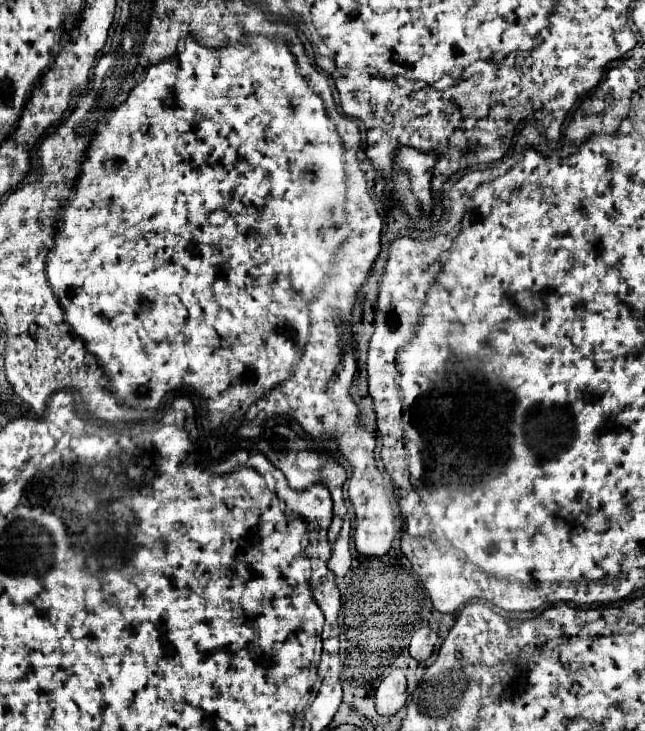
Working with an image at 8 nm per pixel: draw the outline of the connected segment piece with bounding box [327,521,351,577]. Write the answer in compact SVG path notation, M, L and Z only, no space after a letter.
M349 521L343 523L343 529L339 533L337 543L333 545L333 555L329 559L329 569L337 575L343 577L349 567L351 567L351 551L349 551L349 539L351 539L351 529L349 529Z

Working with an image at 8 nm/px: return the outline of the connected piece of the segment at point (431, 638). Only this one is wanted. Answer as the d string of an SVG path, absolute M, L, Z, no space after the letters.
M423 627L423 629L413 633L409 653L417 661L427 661L431 657L431 653L433 653L435 643L437 643L437 633L433 629L429 629L429 627Z

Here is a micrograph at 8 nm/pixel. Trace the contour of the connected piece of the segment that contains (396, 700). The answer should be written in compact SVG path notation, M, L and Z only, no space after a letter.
M391 669L375 691L375 709L379 715L395 715L407 703L407 683L401 669Z

